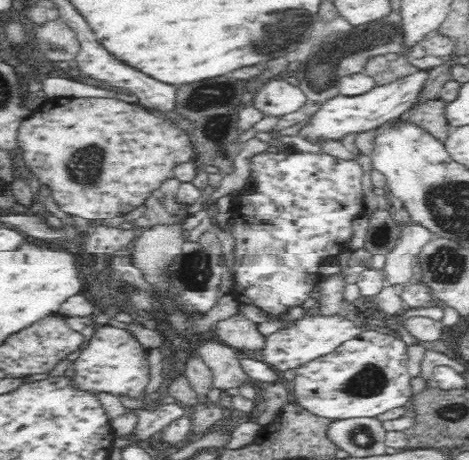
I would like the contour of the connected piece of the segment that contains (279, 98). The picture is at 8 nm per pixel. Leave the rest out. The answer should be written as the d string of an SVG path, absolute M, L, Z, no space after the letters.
M271 78L256 90L252 103L266 116L280 117L300 109L306 103L306 94L300 86Z

